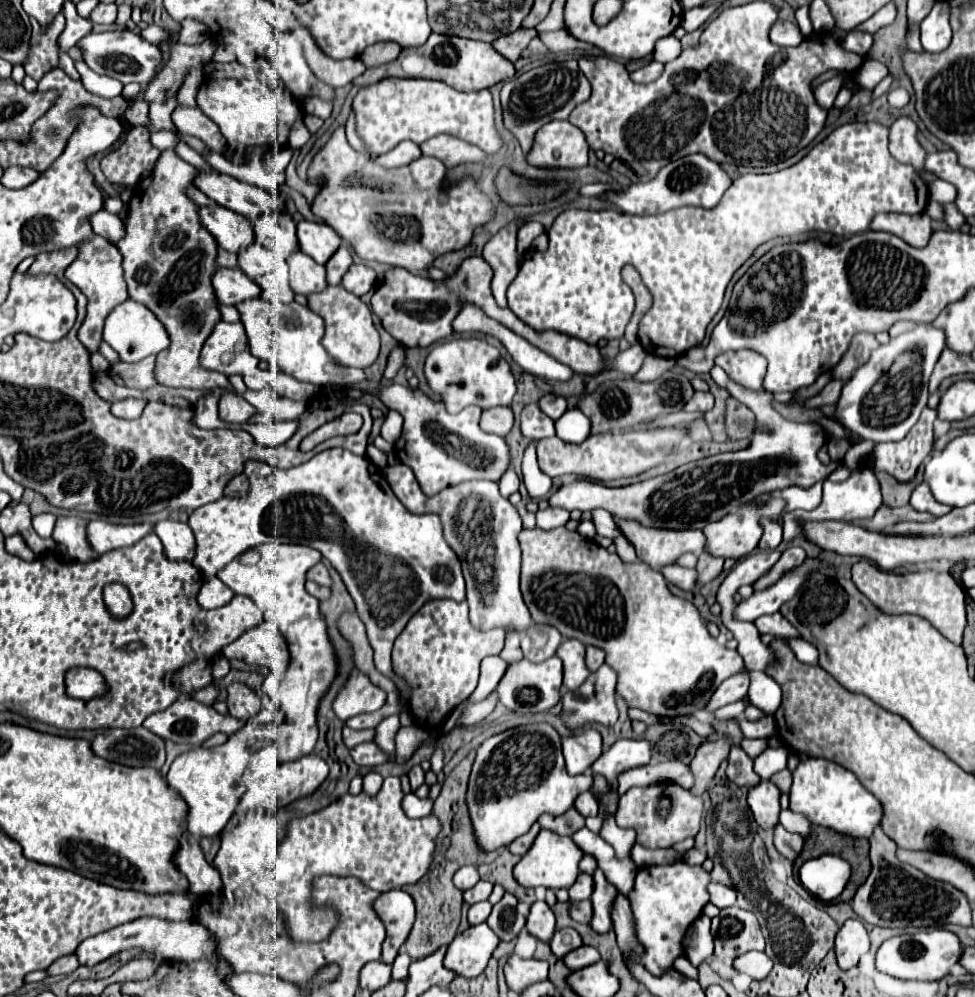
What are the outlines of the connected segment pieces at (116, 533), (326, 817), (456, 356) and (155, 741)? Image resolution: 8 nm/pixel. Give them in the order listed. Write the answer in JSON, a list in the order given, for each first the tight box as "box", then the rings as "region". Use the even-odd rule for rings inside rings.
[{"box":[87,520,155,554],"region":[[[103,520],[89,522],[87,534],[93,550],[97,554],[105,554],[115,548],[133,546],[147,534],[151,534],[155,524],[109,524]]]},{"box":[251,776,439,942],"region":[[[389,776],[383,780],[377,796],[345,794],[325,810],[289,822],[277,864],[253,878],[251,886],[257,894],[277,902],[287,932],[293,938],[301,942],[319,942],[331,932],[331,922],[335,922],[331,914],[311,914],[307,910],[307,890],[311,888],[311,878],[319,874],[355,876],[373,890],[387,892],[417,882],[427,872],[439,834],[439,820],[435,816],[421,820],[403,816],[401,798],[399,778]]]},{"box":[423,338,515,414],"region":[[[457,338],[437,344],[429,352],[423,372],[429,388],[441,396],[449,414],[457,414],[465,406],[509,406],[515,396],[515,380],[509,362],[495,346],[479,338]]]},{"box":[91,726,165,770],"region":[[[143,726],[121,730],[107,728],[91,740],[91,750],[109,762],[123,766],[151,766],[161,770],[165,762],[165,744]]]}]

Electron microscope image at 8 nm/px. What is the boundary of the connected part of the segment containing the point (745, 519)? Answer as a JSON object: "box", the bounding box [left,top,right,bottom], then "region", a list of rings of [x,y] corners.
{"box":[703,494,785,560],"region":[[[775,494],[775,496],[767,498],[765,502],[745,504],[745,506],[741,506],[739,510],[735,510],[735,512],[731,512],[731,514],[727,514],[725,518],[721,518],[719,522],[707,524],[707,526],[703,528],[703,534],[705,534],[705,540],[707,540],[707,542],[705,542],[705,550],[707,550],[711,556],[723,558],[723,560],[727,560],[727,558],[741,560],[741,558],[745,558],[745,556],[757,546],[757,542],[759,542],[759,538],[761,538],[759,518],[761,518],[761,516],[769,516],[769,518],[775,518],[775,520],[777,520],[783,504],[785,504],[785,502],[781,500],[781,496]]]}

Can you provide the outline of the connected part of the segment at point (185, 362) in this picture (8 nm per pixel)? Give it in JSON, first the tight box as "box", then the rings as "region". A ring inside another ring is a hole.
{"box":[117,150,235,392],"region":[[[173,150],[161,152],[153,174],[139,182],[131,196],[127,234],[117,242],[117,248],[123,256],[129,298],[145,304],[171,338],[171,346],[163,354],[157,354],[155,380],[169,388],[223,388],[235,392],[227,376],[209,372],[199,364],[199,352],[221,320],[221,314],[215,292],[211,290],[211,274],[217,268],[217,246],[211,234],[199,226],[199,206],[183,194],[191,186],[191,178],[195,178],[191,164],[183,162]]]}

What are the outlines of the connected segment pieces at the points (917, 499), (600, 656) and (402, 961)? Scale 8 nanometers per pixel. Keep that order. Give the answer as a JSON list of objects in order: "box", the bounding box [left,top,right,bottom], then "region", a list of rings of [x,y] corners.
[{"box":[911,482,953,516],"region":[[[921,482],[913,494],[911,494],[911,506],[919,512],[929,512],[933,516],[945,516],[947,512],[951,512],[953,508],[947,504],[941,504],[935,500],[935,496],[931,494],[931,488],[927,482]]]},{"box":[585,646,605,672],"region":[[[587,646],[585,664],[587,664],[589,672],[595,672],[603,662],[605,662],[605,654],[603,654],[603,650],[599,650],[599,648],[595,648],[595,646]]]},{"box":[391,954,411,980],"region":[[[401,954],[395,958],[393,962],[393,972],[391,972],[391,980],[405,980],[407,978],[407,968],[411,964],[411,958],[407,958],[407,954]]]}]

